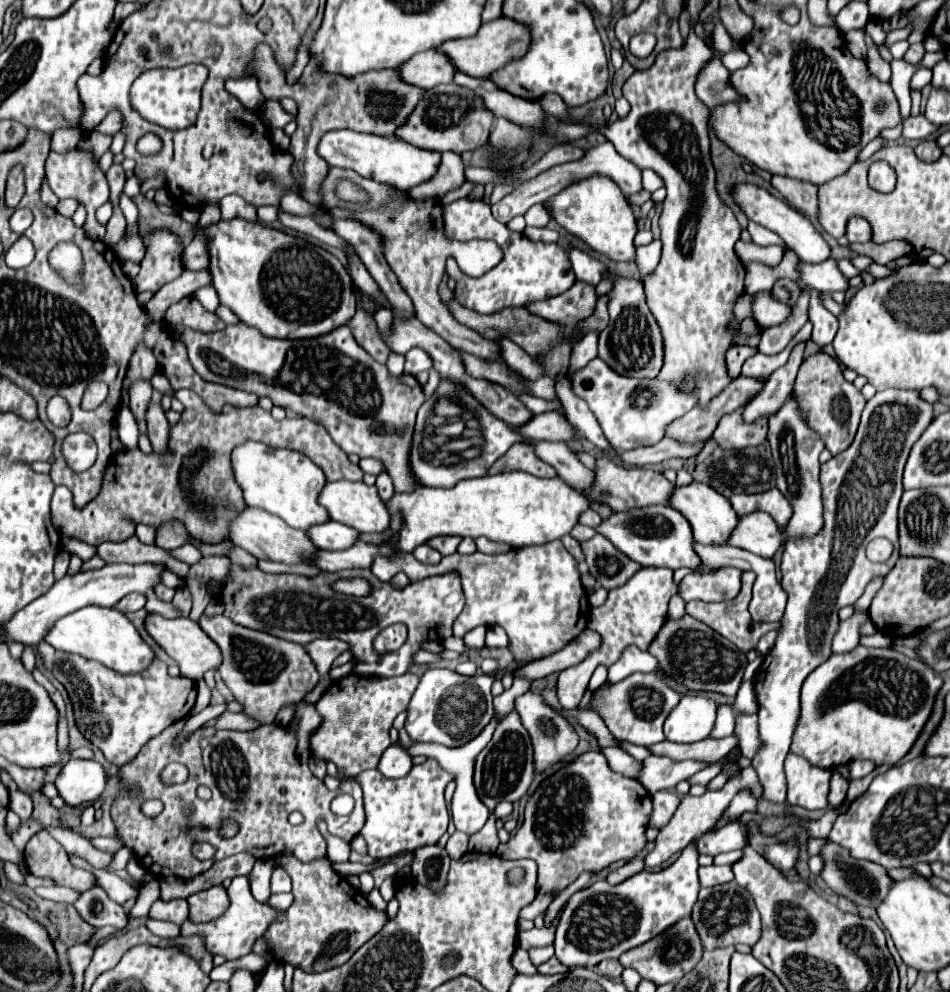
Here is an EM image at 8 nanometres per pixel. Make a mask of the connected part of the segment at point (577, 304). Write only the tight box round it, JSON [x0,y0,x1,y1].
[530,282,596,336]

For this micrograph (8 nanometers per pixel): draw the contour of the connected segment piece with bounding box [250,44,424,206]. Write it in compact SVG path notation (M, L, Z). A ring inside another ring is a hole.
M260 44L256 48L256 58L252 61L250 70L258 74L260 92L264 94L265 99L279 101L284 97L290 97L298 102L298 116L296 116L298 130L292 134L290 154L294 156L294 176L298 176L298 182L302 184L302 198L316 206L320 206L318 184L322 182L322 176L326 176L326 166L328 166L326 160L318 154L320 138L326 132L340 128L396 138L396 130L406 124L410 112L414 112L416 104L424 96L422 88L406 84L400 78L398 68L370 70L346 78L340 74L326 72L316 58L308 62L300 80L294 86L290 86L286 83L285 73L276 64L271 48L266 44Z

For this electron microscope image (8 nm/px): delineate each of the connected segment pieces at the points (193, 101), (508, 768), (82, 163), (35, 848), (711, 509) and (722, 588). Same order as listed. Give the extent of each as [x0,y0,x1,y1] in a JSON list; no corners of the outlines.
[[136,64,208,130],[474,712,534,810],[47,150,108,224],[24,830,96,892],[672,482,740,546],[678,568,740,602]]

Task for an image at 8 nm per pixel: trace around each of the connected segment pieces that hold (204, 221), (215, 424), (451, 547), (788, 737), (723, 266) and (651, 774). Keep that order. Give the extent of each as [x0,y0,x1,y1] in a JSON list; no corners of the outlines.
[[198,208,220,228],[52,390,364,546],[428,536,462,556],[752,388,934,802],[604,32,746,408],[638,756,712,794]]

